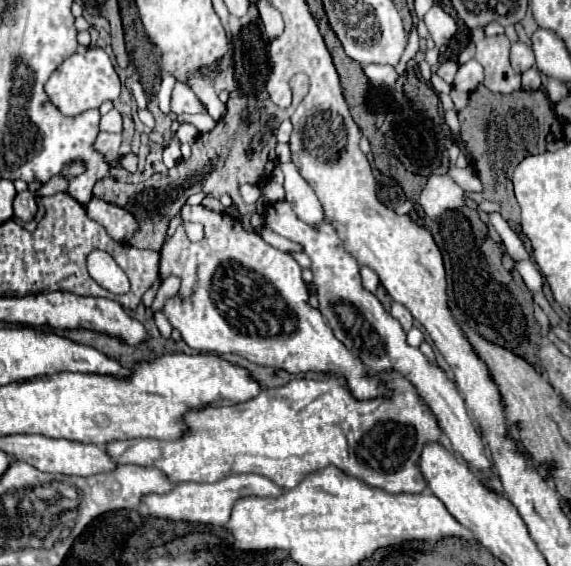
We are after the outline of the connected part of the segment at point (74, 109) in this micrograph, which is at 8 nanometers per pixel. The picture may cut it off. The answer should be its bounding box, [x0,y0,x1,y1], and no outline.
[48,47,120,115]

